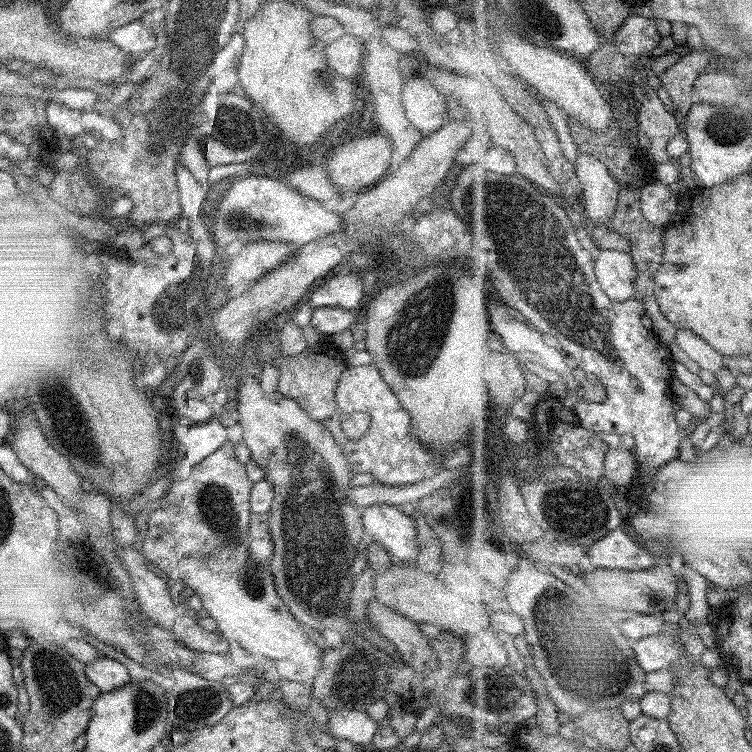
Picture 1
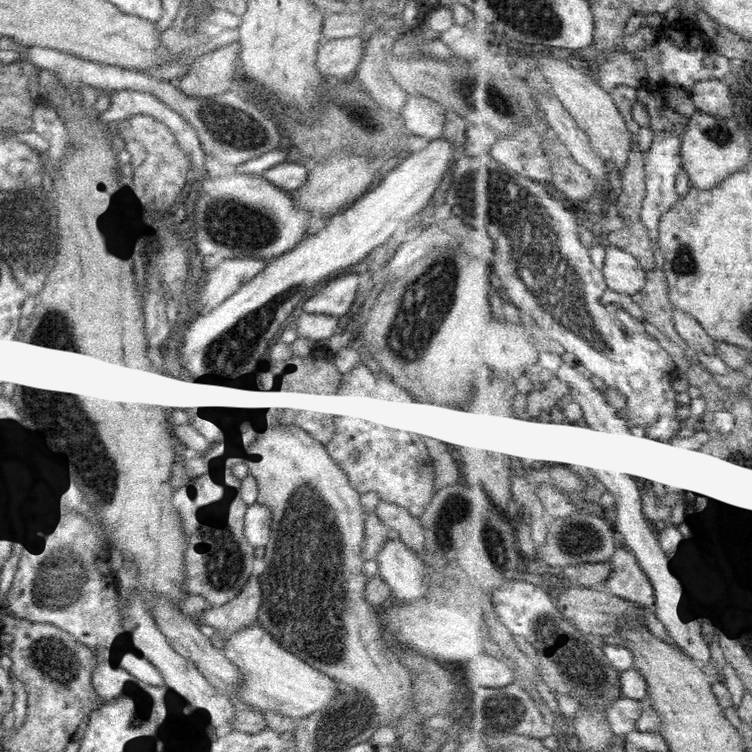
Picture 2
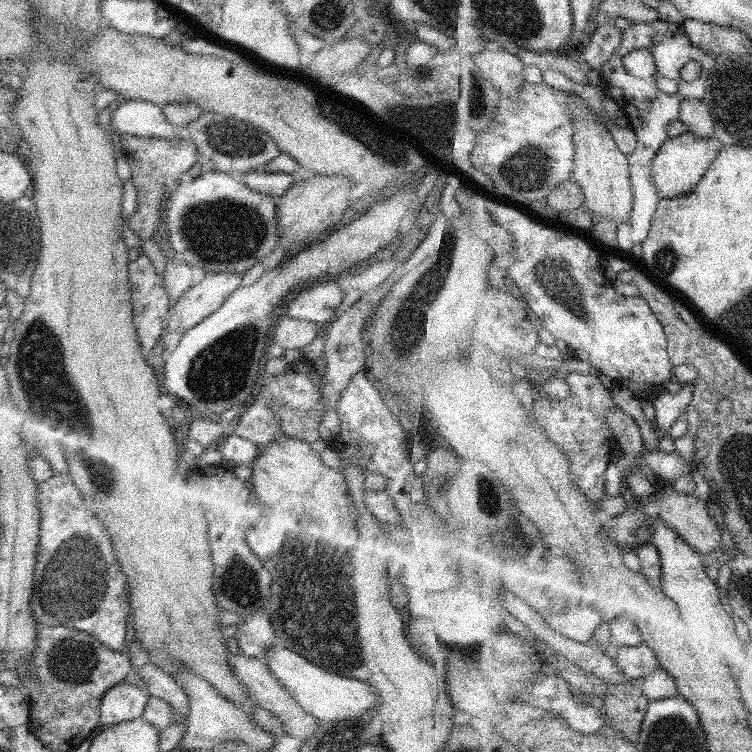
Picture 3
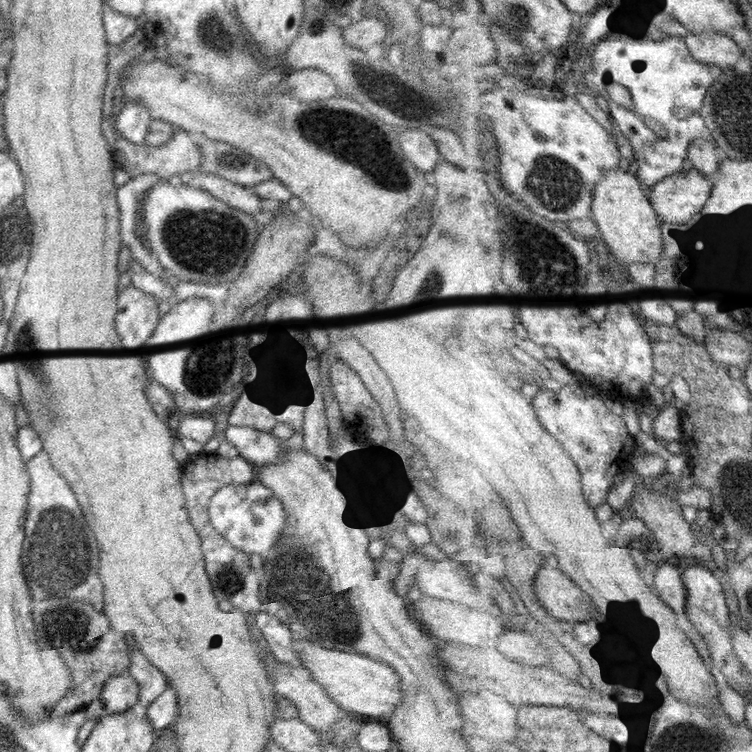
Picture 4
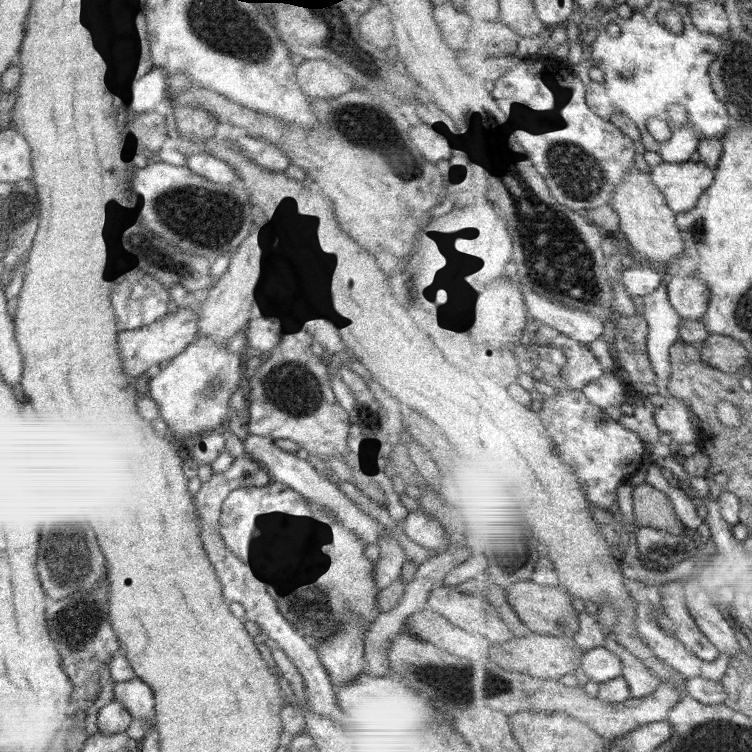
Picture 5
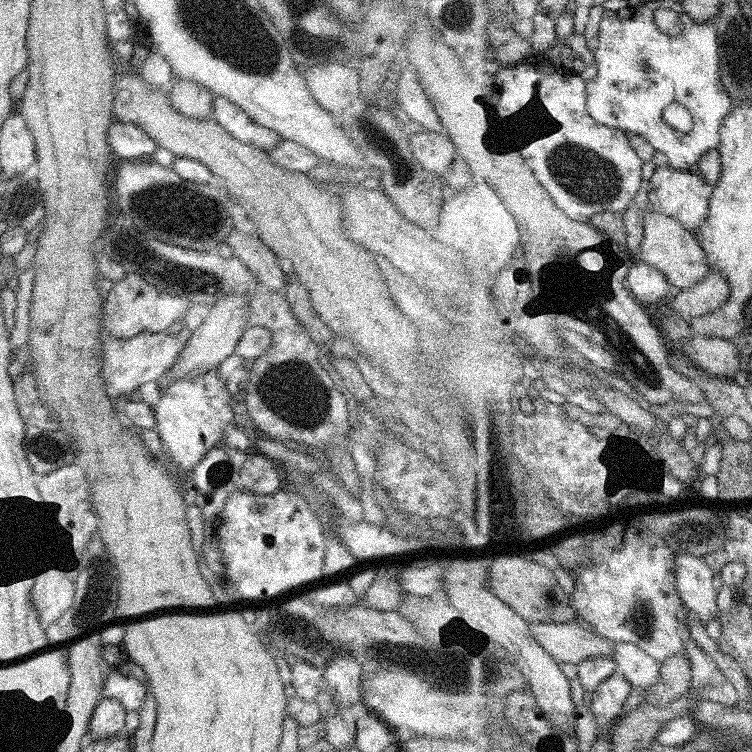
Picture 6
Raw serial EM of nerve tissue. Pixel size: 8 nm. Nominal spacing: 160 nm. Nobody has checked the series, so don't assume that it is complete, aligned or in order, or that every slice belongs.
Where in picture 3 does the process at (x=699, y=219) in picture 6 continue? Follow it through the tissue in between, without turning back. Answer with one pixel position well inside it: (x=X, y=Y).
(x=683, y=162)

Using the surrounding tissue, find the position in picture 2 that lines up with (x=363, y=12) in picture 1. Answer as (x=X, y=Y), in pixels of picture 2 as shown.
(x=364, y=13)

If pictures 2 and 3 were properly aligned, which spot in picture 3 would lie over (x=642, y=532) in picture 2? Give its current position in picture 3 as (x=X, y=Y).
(x=645, y=490)

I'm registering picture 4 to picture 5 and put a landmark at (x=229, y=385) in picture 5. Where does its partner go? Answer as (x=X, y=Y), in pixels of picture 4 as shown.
(x=219, y=372)

